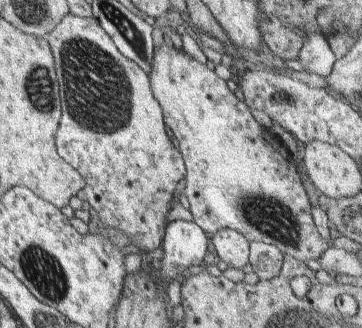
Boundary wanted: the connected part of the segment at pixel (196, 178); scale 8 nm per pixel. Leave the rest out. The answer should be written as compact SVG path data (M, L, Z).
M166 43L154 46L149 79L154 98L162 107L165 125L174 133L185 162L187 173L181 196L196 225L207 235L216 234L220 228L232 229L244 235L249 243L274 244L283 254L303 262L318 260L329 248L328 242L320 236L312 220L308 193L297 166L281 140L254 119L240 94L230 91L227 81L220 79L210 64L202 65Z

